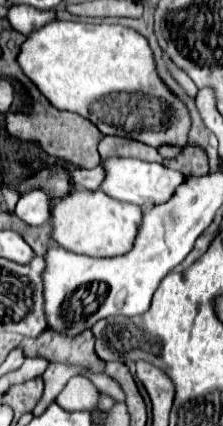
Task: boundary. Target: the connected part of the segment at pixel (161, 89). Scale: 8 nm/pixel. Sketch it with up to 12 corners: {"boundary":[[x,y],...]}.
{"boundary":[[53,20],[17,62],[55,108],[155,148],[187,108],[131,28]]}

